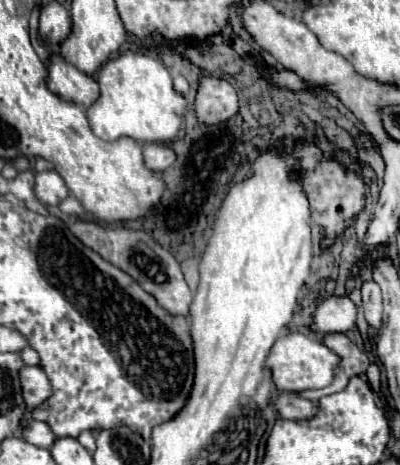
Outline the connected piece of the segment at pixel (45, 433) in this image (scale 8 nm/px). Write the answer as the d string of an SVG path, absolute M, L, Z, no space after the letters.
M31 420L25 430L23 430L23 438L29 442L29 444L35 444L39 448L51 448L53 446L53 440L57 438L53 434L53 430L47 426L47 424L41 424L39 420Z

